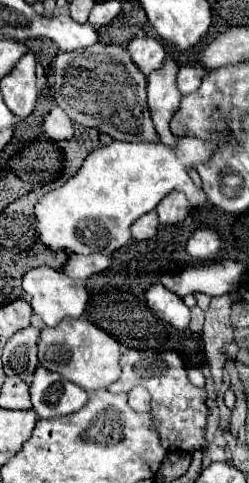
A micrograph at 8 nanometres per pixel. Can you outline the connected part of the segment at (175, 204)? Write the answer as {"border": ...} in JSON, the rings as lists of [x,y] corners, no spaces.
{"border":[[[183,192],[169,194],[169,196],[163,198],[163,202],[159,202],[159,206],[157,206],[159,224],[161,224],[161,226],[181,224],[181,222],[187,218],[189,210],[191,210],[191,204],[189,204],[189,200],[185,198]]]}

